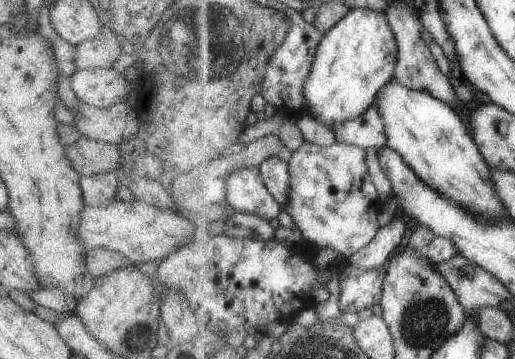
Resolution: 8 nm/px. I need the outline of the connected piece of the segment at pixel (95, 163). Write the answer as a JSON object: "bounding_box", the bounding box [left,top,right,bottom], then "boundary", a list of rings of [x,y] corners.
{"bounding_box":[63,136,121,176],"boundary":[[[81,136],[65,146],[63,152],[79,176],[115,171],[121,162],[118,145]]]}

